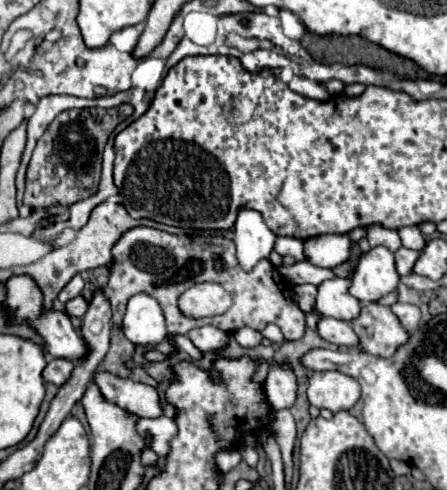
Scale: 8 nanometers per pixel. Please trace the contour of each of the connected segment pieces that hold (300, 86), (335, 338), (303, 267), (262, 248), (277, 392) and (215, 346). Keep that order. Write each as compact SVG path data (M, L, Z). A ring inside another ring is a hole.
M294 76L294 78L288 82L288 86L290 86L290 90L294 90L294 92L306 96L306 98L312 98L312 100L324 102L324 100L330 100L330 98L332 98L324 84L312 82L312 80L302 78L302 76Z
M320 318L318 324L318 334L336 346L346 346L346 348L360 348L360 340L356 332L352 330L350 322L336 320L336 318Z
M296 262L294 266L286 268L278 268L278 272L292 284L314 284L314 286L320 286L324 280L330 280L334 274L334 270L330 268L318 268L310 262Z
M242 210L238 214L236 226L234 226L234 244L236 244L236 256L238 256L238 264L250 272L262 258L268 258L270 252L274 250L272 244L276 242L276 234L264 224L264 218L260 216L260 212L256 210Z
M274 364L274 368L268 372L264 394L270 410L290 408L296 400L296 376L282 364Z
M202 326L202 328L194 328L188 332L188 338L194 342L194 346L200 350L200 352L222 352L228 342L230 342L230 336L214 326Z

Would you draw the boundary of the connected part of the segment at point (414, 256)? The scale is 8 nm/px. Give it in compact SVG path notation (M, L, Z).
M400 248L396 250L396 268L400 276L408 276L412 274L412 268L416 264L416 260L420 258L420 250L408 250L408 248Z

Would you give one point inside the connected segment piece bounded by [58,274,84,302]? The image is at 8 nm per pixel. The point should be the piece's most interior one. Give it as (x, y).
(74, 287)

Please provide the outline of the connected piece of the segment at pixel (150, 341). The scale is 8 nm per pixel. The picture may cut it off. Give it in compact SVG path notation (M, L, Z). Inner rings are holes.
M136 294L128 302L128 310L122 322L124 336L136 344L154 348L166 340L166 324L160 304L148 294Z

